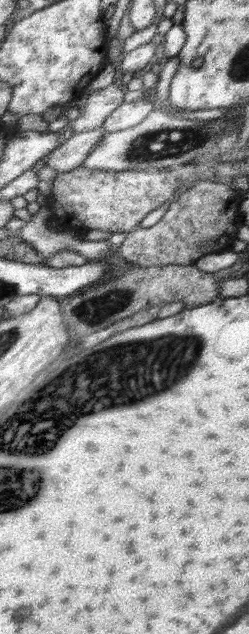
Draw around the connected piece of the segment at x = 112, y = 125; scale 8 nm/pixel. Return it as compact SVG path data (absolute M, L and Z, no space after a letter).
M144 97L136 101L122 102L103 123L105 131L113 132L128 129L138 125L152 110L152 103Z

